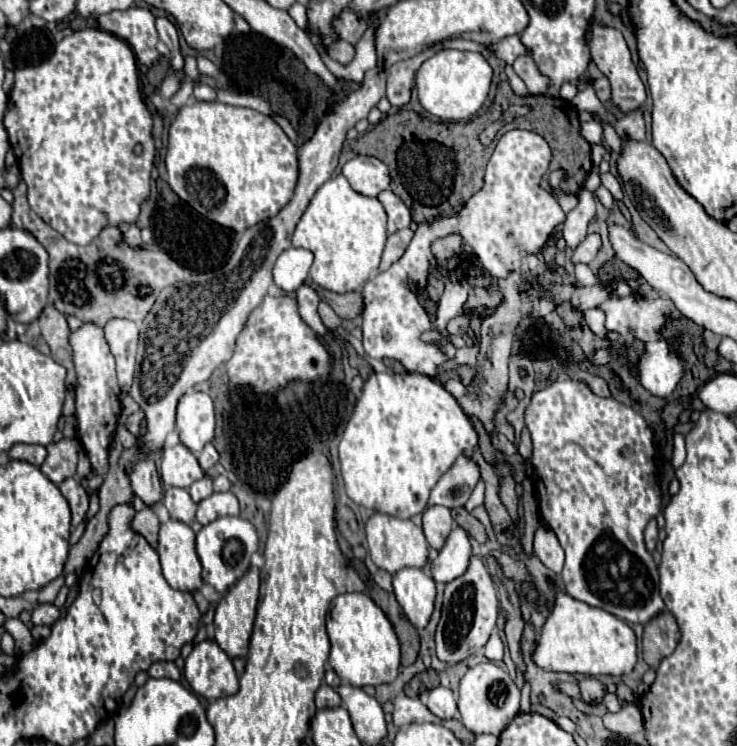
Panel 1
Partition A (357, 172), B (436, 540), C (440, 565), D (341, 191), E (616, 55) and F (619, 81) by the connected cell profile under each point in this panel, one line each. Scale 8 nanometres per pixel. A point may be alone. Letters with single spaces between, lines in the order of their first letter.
A
B
C
D
E F

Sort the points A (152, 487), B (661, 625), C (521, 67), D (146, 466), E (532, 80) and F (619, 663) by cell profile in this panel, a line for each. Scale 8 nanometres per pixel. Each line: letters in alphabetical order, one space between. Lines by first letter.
A D
B
C E
F

